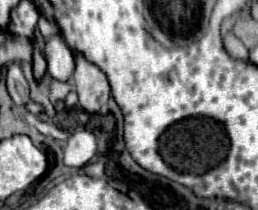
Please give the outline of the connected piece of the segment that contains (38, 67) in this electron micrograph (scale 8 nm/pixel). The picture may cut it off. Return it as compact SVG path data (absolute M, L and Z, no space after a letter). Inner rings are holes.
M35 47L32 56L33 76L35 76L35 82L41 82L43 76L45 76L45 70L47 70L47 62L43 53Z

